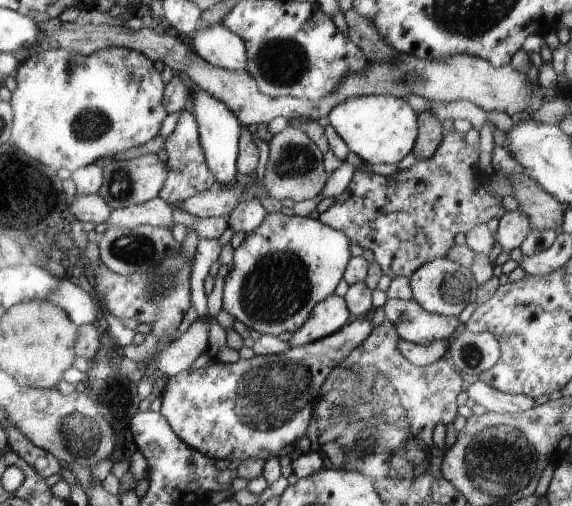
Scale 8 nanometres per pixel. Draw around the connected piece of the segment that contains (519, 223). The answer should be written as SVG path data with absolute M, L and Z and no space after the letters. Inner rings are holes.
M521 209L507 211L505 216L499 219L497 226L498 229L495 232L494 239L507 252L520 246L521 242L534 229L528 214Z

